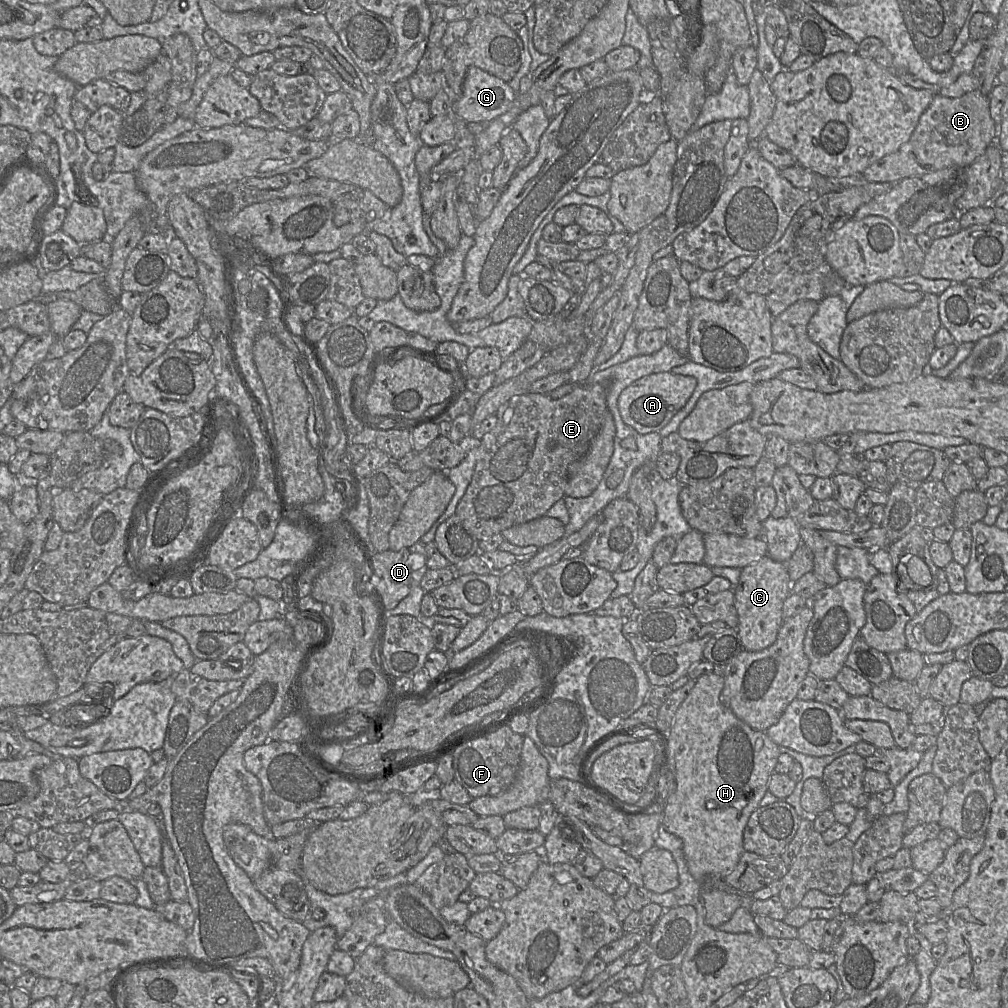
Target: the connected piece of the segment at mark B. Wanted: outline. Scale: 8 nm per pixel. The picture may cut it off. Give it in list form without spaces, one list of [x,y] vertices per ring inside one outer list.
[[[979,90],[958,98],[934,94],[911,137],[901,147],[868,166],[861,176],[868,182],[898,182],[949,167],[968,167],[993,143],[998,126],[990,115],[989,96]]]

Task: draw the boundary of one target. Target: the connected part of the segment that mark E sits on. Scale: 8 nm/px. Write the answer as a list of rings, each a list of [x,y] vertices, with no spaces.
[[[579,384],[559,399],[529,392],[513,396],[502,404],[495,414],[496,426],[479,440],[471,482],[456,508],[455,514],[466,530],[481,541],[513,526],[545,516],[565,496],[570,465],[587,453],[607,412],[610,412],[607,407],[607,390],[601,384]]]

